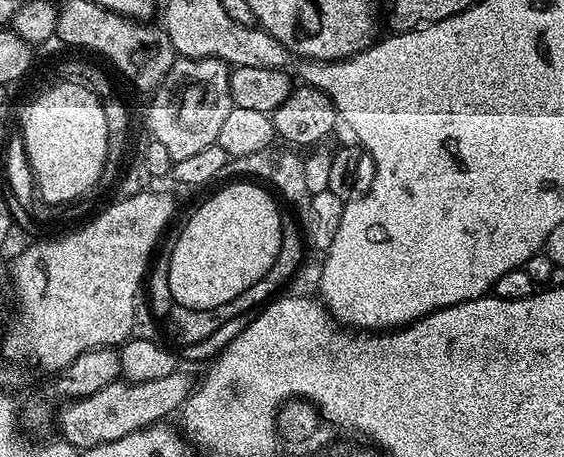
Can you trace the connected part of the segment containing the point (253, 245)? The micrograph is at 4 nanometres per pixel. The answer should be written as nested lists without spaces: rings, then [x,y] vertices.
[[[229,182],[226,188],[221,188],[210,200],[205,200],[193,212],[193,217],[185,224],[181,237],[171,244],[171,294],[176,303],[188,308],[207,310],[215,306],[223,306],[243,290],[255,286],[279,255],[281,245],[282,209],[277,209],[278,201],[268,187],[257,182]]]

